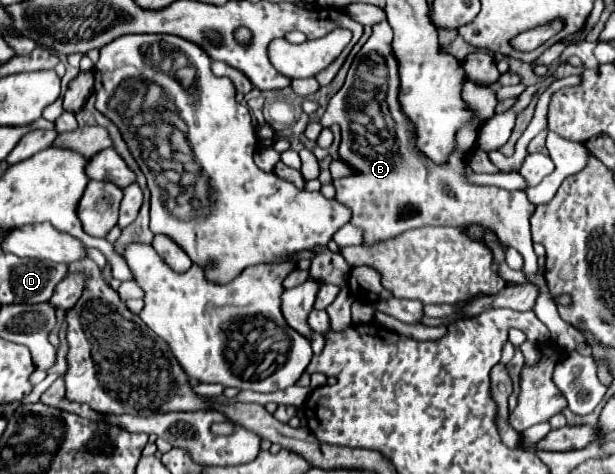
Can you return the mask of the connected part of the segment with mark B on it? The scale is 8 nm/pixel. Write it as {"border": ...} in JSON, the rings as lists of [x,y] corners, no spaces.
{"border":[[[383,19],[373,27],[373,35],[369,41],[361,47],[359,55],[355,57],[351,65],[351,73],[345,79],[345,85],[341,91],[331,99],[325,115],[321,117],[321,125],[341,125],[343,141],[341,141],[341,157],[349,161],[355,169],[359,169],[359,175],[355,177],[345,177],[345,179],[333,180],[333,185],[337,189],[335,199],[339,203],[345,203],[347,207],[353,209],[353,225],[361,227],[365,231],[365,243],[373,245],[375,241],[385,241],[391,237],[397,237],[399,233],[405,233],[409,229],[425,227],[425,225],[441,225],[441,227],[467,227],[467,225],[485,225],[487,229],[493,229],[501,243],[505,247],[513,247],[521,253],[523,257],[523,273],[531,285],[539,289],[537,301],[535,301],[535,315],[547,325],[551,331],[551,339],[565,351],[573,351],[577,345],[585,343],[583,335],[571,327],[569,323],[561,321],[557,313],[557,305],[551,301],[547,283],[543,275],[537,271],[537,255],[533,253],[533,243],[531,243],[531,233],[529,233],[529,217],[535,211],[535,205],[531,205],[525,197],[525,191],[505,191],[499,187],[477,187],[469,185],[463,179],[463,157],[455,157],[447,169],[439,169],[437,165],[431,165],[423,153],[415,149],[415,135],[411,133],[411,123],[407,123],[407,117],[403,117],[403,111],[399,109],[397,103],[397,93],[399,93],[399,77],[397,77],[397,65],[391,49],[391,39],[393,31],[389,23]]]}

